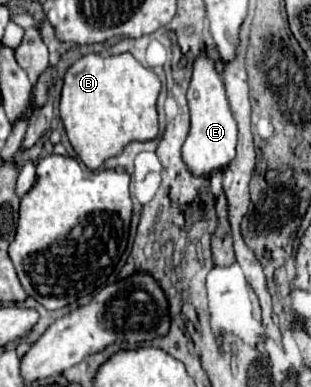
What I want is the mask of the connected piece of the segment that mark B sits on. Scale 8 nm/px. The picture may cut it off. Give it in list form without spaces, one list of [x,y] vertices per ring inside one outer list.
[[[88,53],[68,67],[60,97],[60,119],[70,145],[88,169],[98,169],[130,141],[148,141],[158,135],[158,93],[158,75],[142,67],[130,53],[110,57]]]

